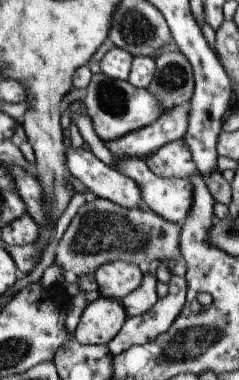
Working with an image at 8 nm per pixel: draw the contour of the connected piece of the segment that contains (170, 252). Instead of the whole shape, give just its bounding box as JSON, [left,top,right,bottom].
[55,197,181,277]

